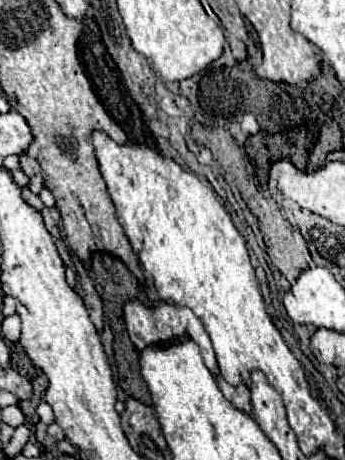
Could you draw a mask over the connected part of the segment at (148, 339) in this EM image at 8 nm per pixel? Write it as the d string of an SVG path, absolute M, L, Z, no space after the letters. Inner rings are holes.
M138 300L134 302L128 302L124 306L124 318L126 318L126 326L128 326L128 336L132 340L132 344L138 348L138 350L144 350L148 346L156 346L156 344L162 344L162 346L168 346L168 344L176 344L176 342L186 342L186 340L194 340L198 346L200 346L200 352L202 352L202 358L206 360L206 366L208 370L218 376L220 374L220 368L218 368L218 362L216 362L216 354L214 354L214 348L212 348L212 342L204 330L204 326L200 324L200 320L194 316L194 312L190 308L180 308L180 306L170 306L166 302L162 302L158 308L146 308L142 306Z

